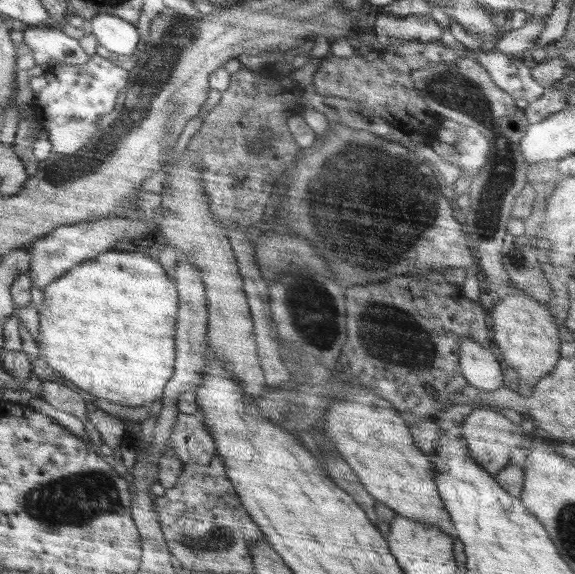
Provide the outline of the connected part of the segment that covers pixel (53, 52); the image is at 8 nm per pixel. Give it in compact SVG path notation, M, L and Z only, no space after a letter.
M32 26L23 31L23 42L33 51L35 65L59 61L60 65L82 65L91 56L79 44L58 27Z

